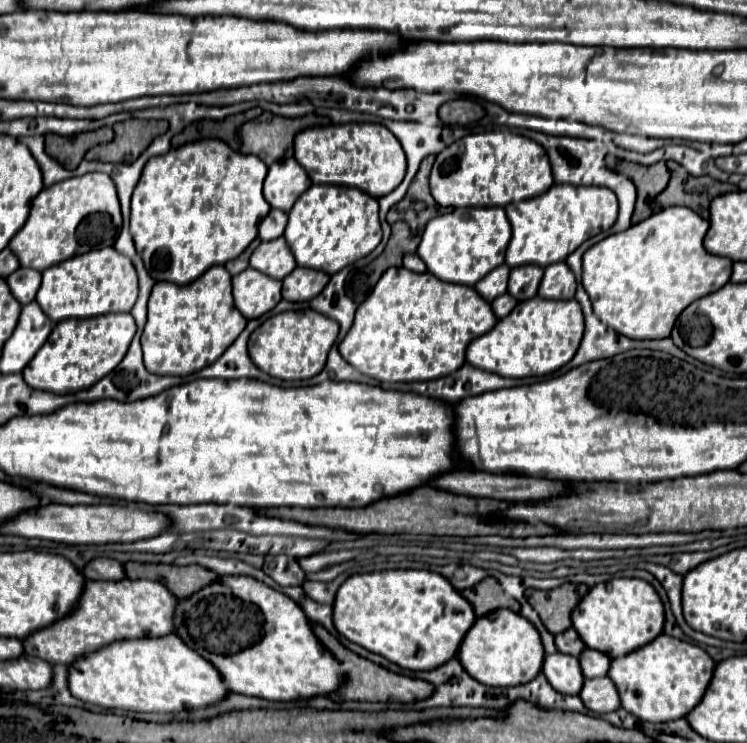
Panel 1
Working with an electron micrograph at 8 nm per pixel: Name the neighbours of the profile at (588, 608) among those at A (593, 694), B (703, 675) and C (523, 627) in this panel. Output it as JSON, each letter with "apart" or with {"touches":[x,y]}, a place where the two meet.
{"A":"apart","B":{"touches":[637,647]},"C":"apart"}

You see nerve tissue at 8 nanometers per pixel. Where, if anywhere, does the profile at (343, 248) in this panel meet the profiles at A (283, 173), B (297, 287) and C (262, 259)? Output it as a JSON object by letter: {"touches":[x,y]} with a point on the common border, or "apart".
{"A":{"touches":[298,197]},"B":{"touches":[314,269]},"C":{"touches":[290,250]}}

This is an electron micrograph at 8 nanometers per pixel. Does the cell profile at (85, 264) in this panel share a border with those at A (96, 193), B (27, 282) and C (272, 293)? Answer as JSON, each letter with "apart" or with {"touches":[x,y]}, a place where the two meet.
{"A":{"touches":[77,254]},"B":{"touches":[39,287]},"C":"apart"}

